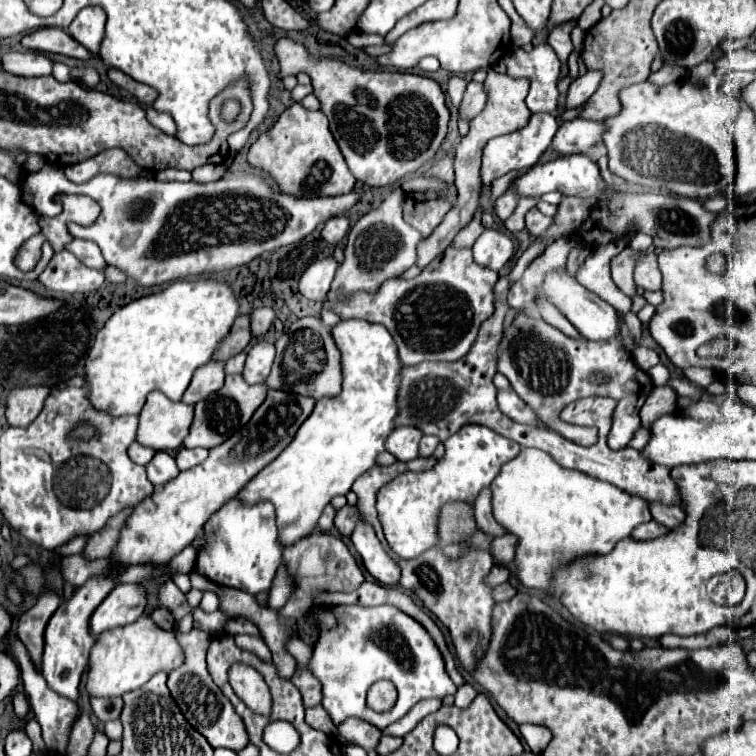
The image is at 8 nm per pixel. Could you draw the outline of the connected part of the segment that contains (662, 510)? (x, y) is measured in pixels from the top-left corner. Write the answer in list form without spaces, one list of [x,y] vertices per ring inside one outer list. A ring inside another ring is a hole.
[[[650,504],[650,512],[652,512],[652,518],[656,522],[660,522],[662,526],[666,526],[668,530],[674,530],[678,528],[684,518],[686,518],[686,512],[682,510],[680,504],[674,504],[674,506],[664,506],[664,504]]]

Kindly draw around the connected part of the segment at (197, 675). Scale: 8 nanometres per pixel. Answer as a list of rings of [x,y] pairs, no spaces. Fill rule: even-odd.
[[[192,628],[190,632],[176,632],[176,640],[184,650],[184,664],[168,674],[168,688],[176,704],[180,706],[186,720],[210,742],[212,748],[230,748],[242,750],[248,744],[248,734],[240,716],[236,714],[232,702],[220,692],[220,688],[212,682],[206,670],[206,650],[212,642],[210,634],[200,628]]]

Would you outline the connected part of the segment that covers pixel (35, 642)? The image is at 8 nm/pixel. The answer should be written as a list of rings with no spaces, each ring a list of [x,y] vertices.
[[[50,588],[18,620],[18,630],[16,630],[18,638],[26,644],[28,652],[30,652],[30,658],[36,664],[36,668],[40,668],[46,624],[52,618],[52,614],[58,610],[58,606],[60,606],[60,596]]]

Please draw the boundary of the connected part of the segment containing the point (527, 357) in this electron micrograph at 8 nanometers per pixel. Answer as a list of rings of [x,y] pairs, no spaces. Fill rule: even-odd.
[[[518,314],[514,322],[504,330],[500,352],[498,352],[498,372],[510,380],[514,392],[536,412],[538,420],[568,436],[570,426],[560,422],[560,412],[570,402],[588,396],[608,396],[618,402],[614,410],[614,424],[612,424],[612,438],[608,440],[612,450],[626,448],[632,440],[634,432],[640,428],[640,408],[652,390],[652,380],[646,372],[642,372],[632,356],[622,350],[620,340],[610,342],[590,342],[586,338],[572,340],[564,336],[554,326],[546,324],[542,318],[530,318]],[[592,372],[604,372],[610,380],[602,386],[592,386],[588,376]]]

